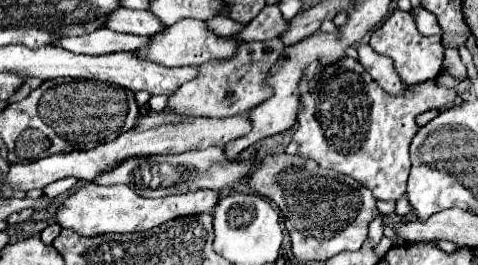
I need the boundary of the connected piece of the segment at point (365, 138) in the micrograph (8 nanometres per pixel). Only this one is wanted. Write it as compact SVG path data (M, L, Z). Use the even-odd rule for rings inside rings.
M344 57L344 61L324 69L322 79L316 85L316 93L310 93L306 89L306 83L302 85L302 111L298 115L294 141L300 143L298 153L312 157L316 163L320 163L320 167L334 169L342 175L356 179L366 189L370 189L376 199L396 201L398 197L406 193L406 179L410 173L408 147L410 147L412 137L418 131L418 125L414 121L416 115L432 107L446 107L454 99L456 99L456 91L436 87L434 79L426 81L426 85L410 87L404 97L392 97L374 79L370 79L370 75L364 71L364 67L358 61Z

